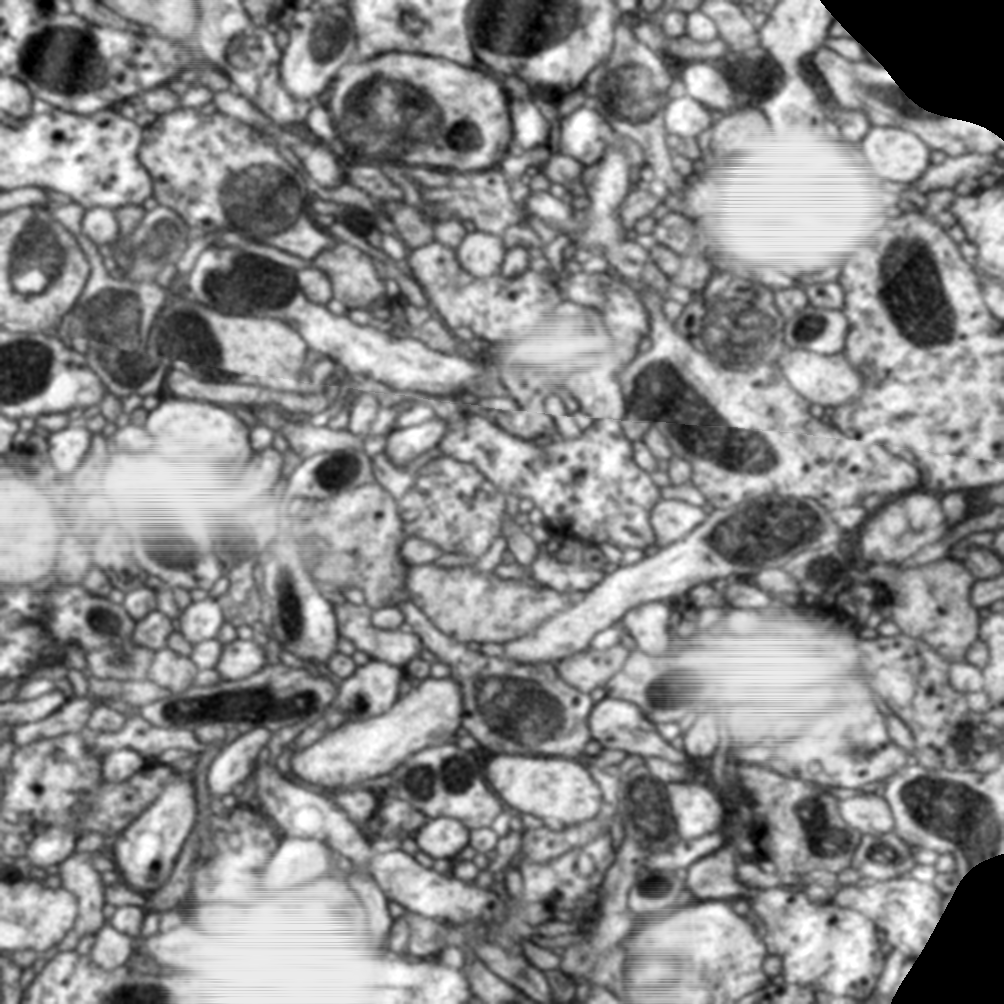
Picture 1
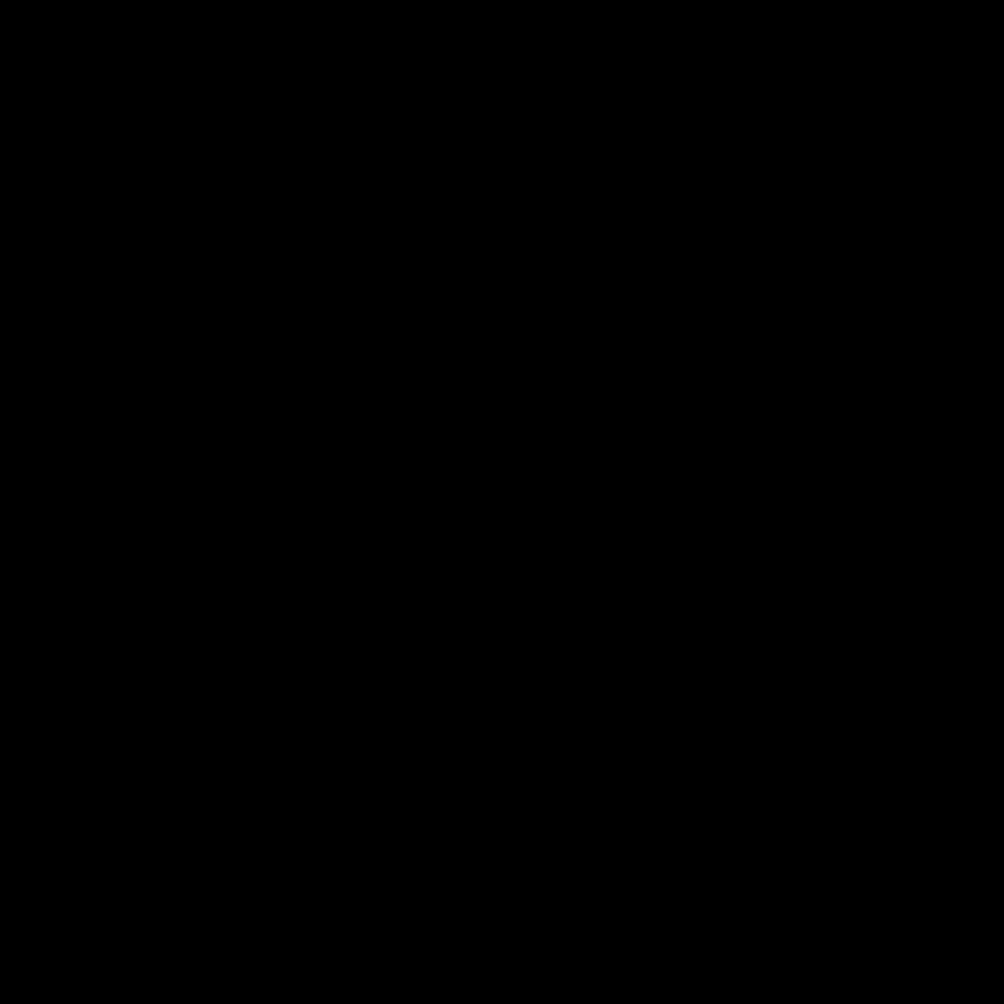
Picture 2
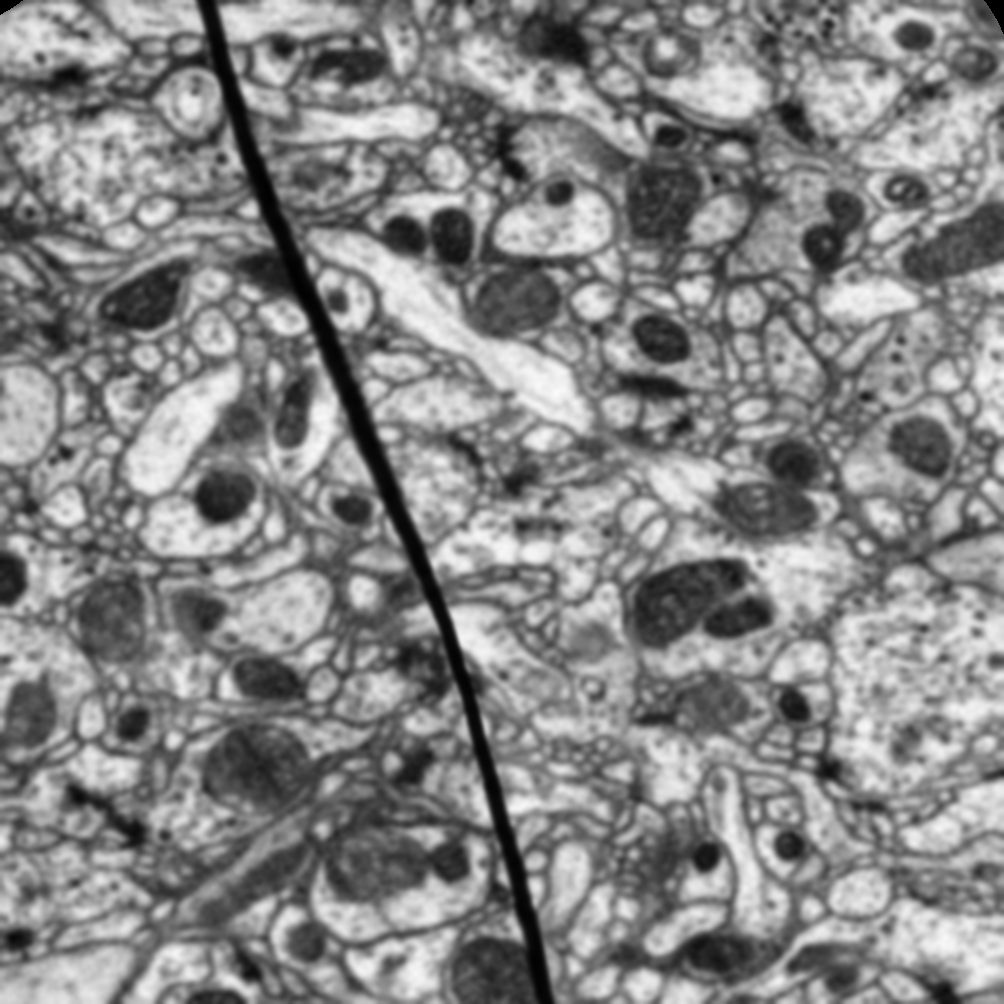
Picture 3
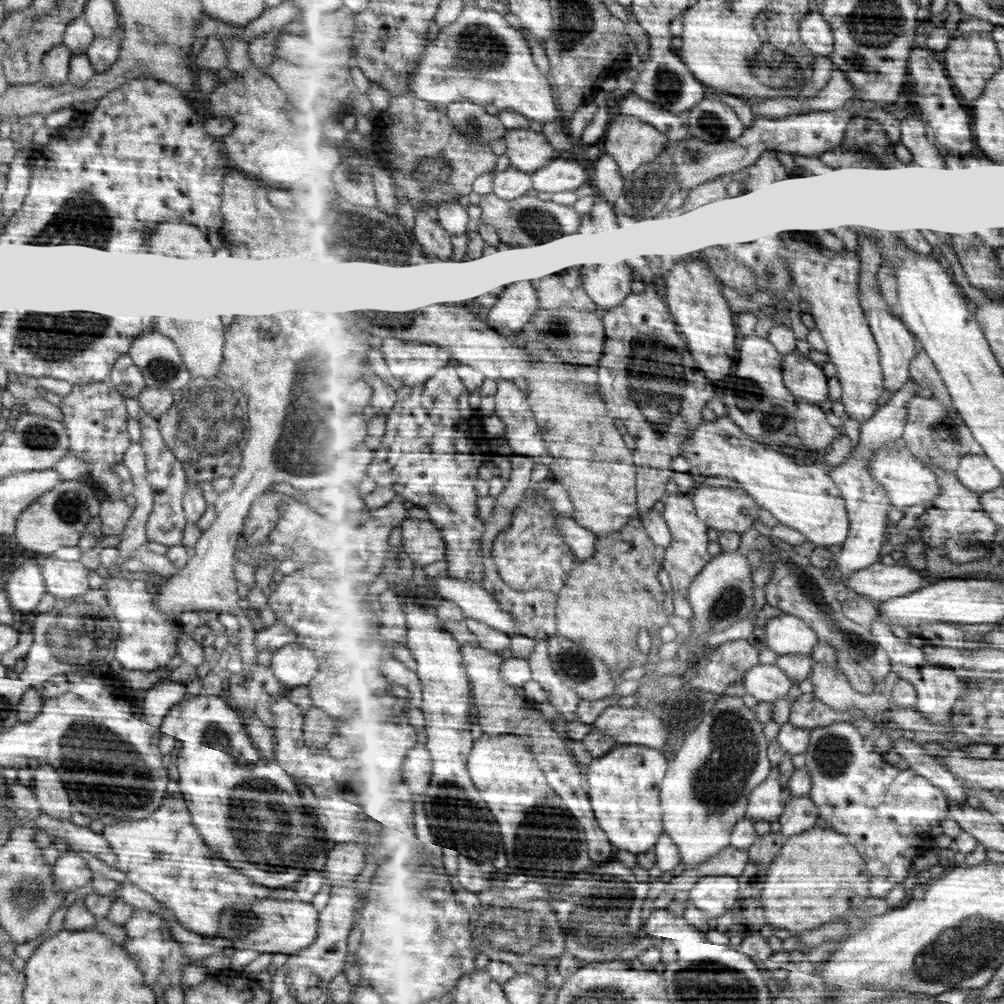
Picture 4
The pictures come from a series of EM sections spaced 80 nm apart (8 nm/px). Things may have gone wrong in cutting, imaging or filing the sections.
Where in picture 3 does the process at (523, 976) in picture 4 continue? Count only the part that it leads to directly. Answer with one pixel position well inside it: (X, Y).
(91, 722)

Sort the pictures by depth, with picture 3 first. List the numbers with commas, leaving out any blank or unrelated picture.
3, 1, 4

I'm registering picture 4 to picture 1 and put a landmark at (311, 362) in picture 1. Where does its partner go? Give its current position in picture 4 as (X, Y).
(486, 724)

